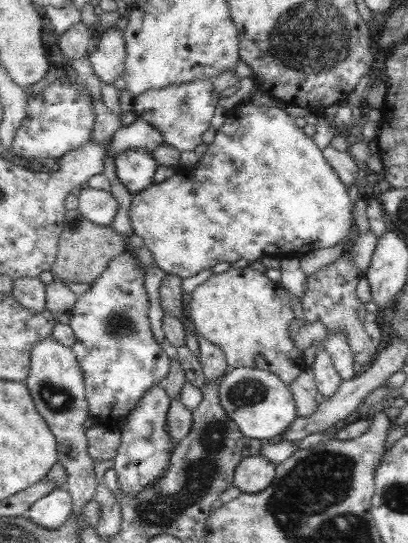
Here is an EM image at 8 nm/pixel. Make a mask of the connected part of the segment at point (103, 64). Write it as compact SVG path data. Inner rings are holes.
M113 25L104 31L98 44L90 51L95 74L106 84L113 84L118 77L125 74L125 63L128 57L123 29Z

